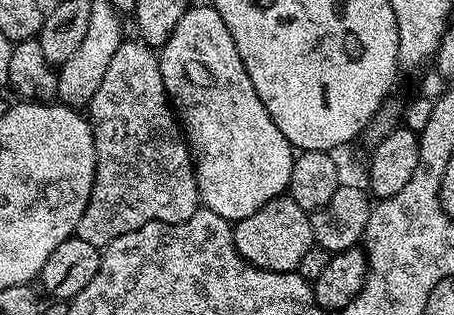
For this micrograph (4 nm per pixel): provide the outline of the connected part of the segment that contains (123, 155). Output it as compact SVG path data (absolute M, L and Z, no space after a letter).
M125 40L119 45L113 56L113 61L109 63L109 68L105 72L105 77L101 79L101 85L97 88L97 92L93 93L89 105L86 107L85 114L91 123L91 131L95 141L95 179L89 196L89 204L85 208L81 220L77 220L74 237L102 248L109 245L113 240L117 240L117 236L125 236L125 232L133 232L150 222L184 222L189 220L189 216L193 216L196 210L200 209L199 189L195 179L195 164L191 157L191 151L186 138L183 136L183 127L179 125L176 111L167 97L167 89L163 83L161 68L159 67L159 55L146 42Z

